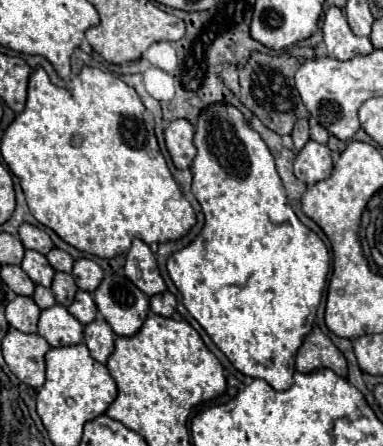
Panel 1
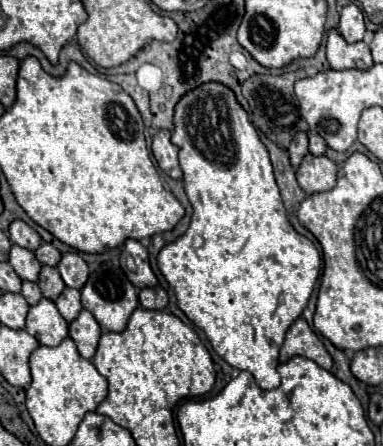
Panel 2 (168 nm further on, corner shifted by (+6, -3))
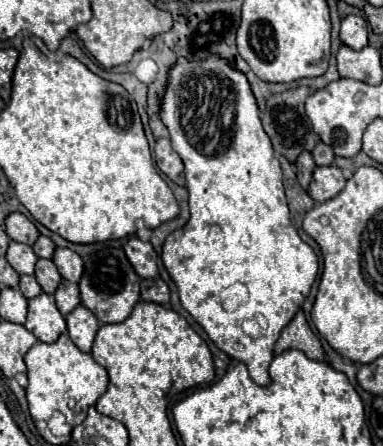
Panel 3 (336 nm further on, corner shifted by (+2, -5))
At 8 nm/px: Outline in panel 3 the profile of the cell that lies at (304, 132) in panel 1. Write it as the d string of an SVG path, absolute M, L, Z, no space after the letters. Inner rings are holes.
M301 152L301 156L297 158L295 162L297 166L297 178L299 178L299 184L303 190L309 188L309 182L311 182L311 176L313 176L313 170L315 170L315 162L311 158L309 152Z

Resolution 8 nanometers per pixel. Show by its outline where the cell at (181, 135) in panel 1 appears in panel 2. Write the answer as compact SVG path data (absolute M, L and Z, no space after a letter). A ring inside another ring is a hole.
M161 130L159 134L155 134L153 138L153 144L151 144L151 150L153 150L153 156L159 164L159 168L175 178L175 180L181 180L183 178L183 172L179 168L179 162L177 162L177 154L179 154L179 146L175 146L171 142L171 132L169 130Z

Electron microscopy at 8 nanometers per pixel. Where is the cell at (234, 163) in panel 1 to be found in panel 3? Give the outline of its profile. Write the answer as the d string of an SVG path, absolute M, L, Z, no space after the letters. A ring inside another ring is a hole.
M209 54L205 60L177 58L169 70L167 88L159 106L173 150L185 164L191 210L189 222L165 238L161 252L163 264L177 284L183 308L201 324L215 346L231 358L245 362L255 384L269 384L267 368L273 360L273 344L281 328L289 324L307 298L319 262L291 224L281 166L261 126L257 100L243 72L233 68L227 58Z

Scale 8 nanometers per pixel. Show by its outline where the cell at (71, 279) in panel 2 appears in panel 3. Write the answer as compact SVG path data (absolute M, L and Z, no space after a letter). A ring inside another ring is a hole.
M57 248L53 258L51 258L59 270L59 274L69 280L69 282L79 282L81 272L83 272L83 260L79 258L79 254L75 254L69 248Z

